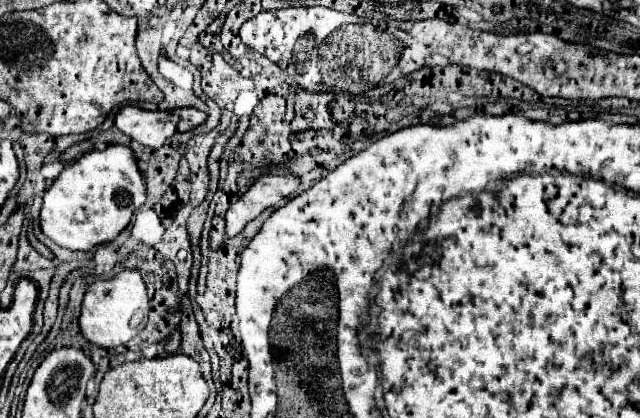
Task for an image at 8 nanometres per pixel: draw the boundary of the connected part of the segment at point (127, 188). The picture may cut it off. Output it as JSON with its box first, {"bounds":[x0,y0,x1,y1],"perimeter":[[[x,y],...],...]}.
{"bounds":[41,146,145,250],"perimeter":[[[127,146],[91,150],[63,168],[57,180],[45,190],[41,208],[41,230],[61,248],[93,250],[119,236],[129,224],[133,210],[145,202],[145,182],[135,156]]]}

